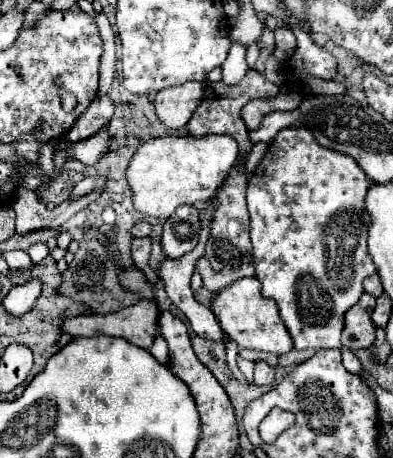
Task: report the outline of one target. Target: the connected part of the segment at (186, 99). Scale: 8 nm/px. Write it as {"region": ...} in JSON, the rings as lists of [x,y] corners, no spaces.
{"region":[[[187,82],[175,88],[163,88],[155,98],[155,112],[167,128],[183,128],[205,98],[203,82]]]}

